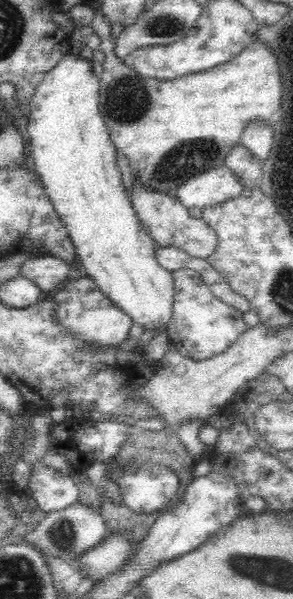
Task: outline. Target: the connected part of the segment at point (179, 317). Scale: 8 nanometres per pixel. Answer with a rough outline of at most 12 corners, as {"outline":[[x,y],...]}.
{"outline":[[199,271],[173,272],[165,331],[196,361],[249,329]]}

